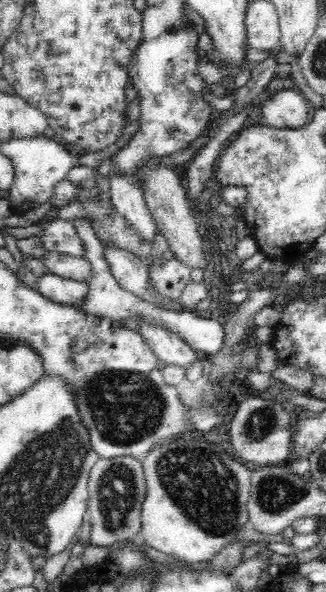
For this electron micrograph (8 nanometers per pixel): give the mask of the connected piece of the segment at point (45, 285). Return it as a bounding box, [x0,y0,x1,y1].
[37,274,89,309]

